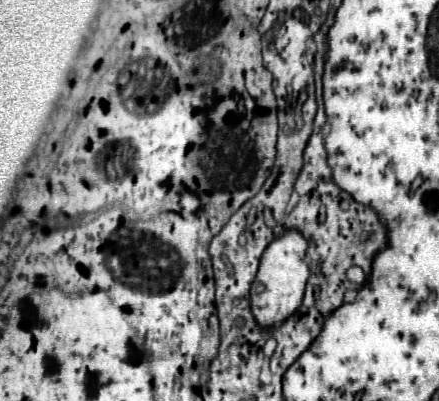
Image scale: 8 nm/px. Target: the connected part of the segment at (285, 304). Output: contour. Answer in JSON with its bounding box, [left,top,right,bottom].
[251,231,309,327]

